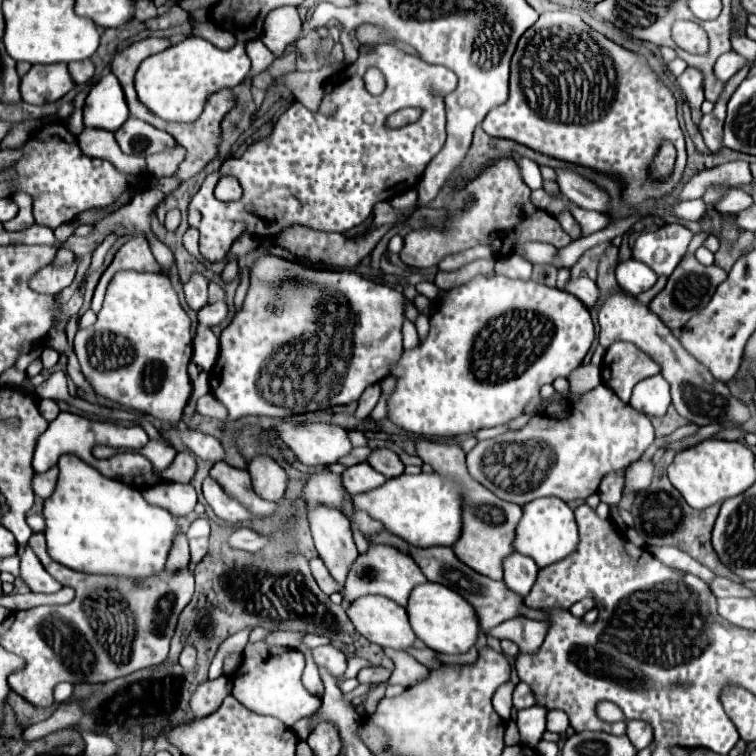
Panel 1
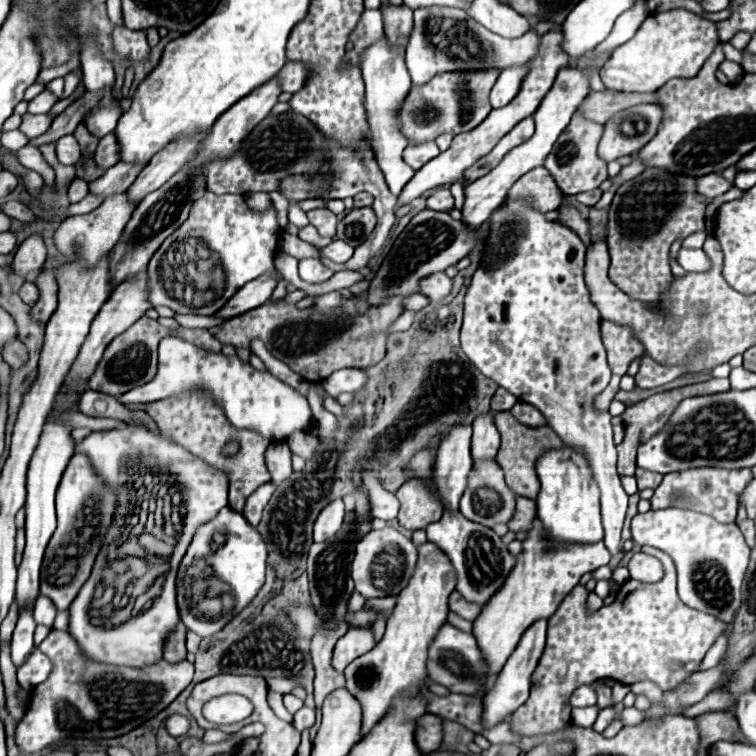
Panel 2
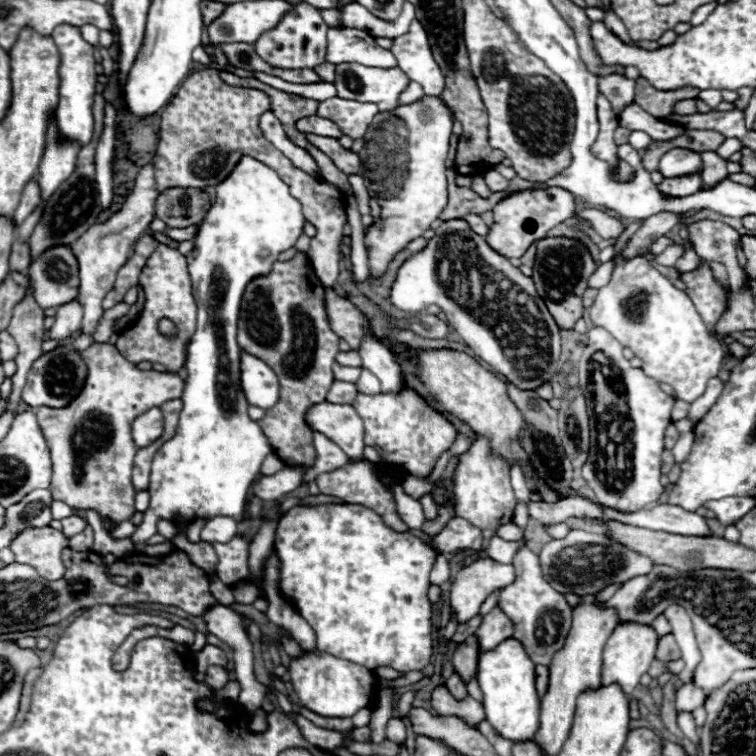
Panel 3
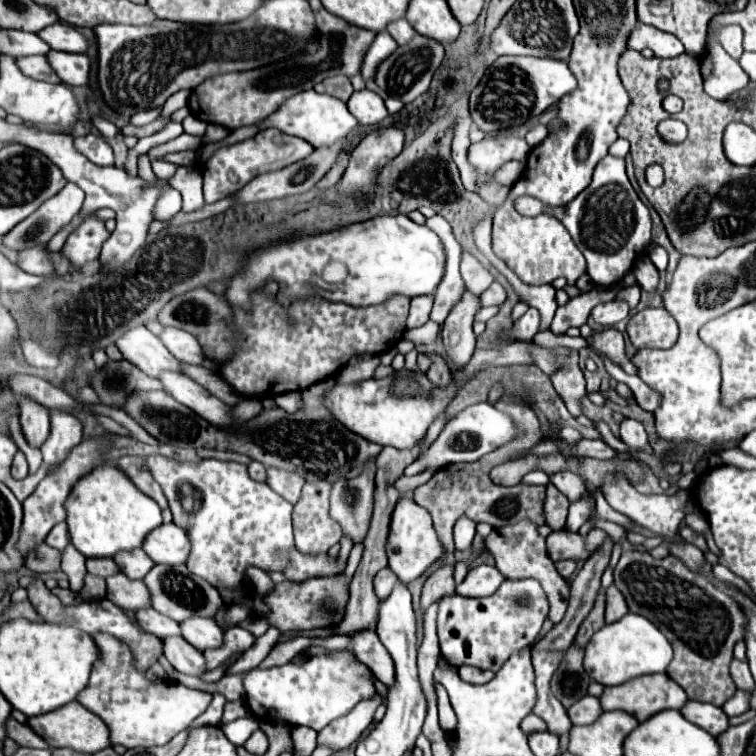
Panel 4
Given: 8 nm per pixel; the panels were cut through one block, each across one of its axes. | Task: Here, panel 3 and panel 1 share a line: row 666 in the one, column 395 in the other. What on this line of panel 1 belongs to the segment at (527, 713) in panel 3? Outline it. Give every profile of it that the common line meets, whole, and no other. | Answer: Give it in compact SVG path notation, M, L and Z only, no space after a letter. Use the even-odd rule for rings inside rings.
M438 474L396 476L376 490L352 496L354 510L368 512L370 518L382 522L390 534L400 536L412 546L454 546L462 532L462 490L458 484Z

